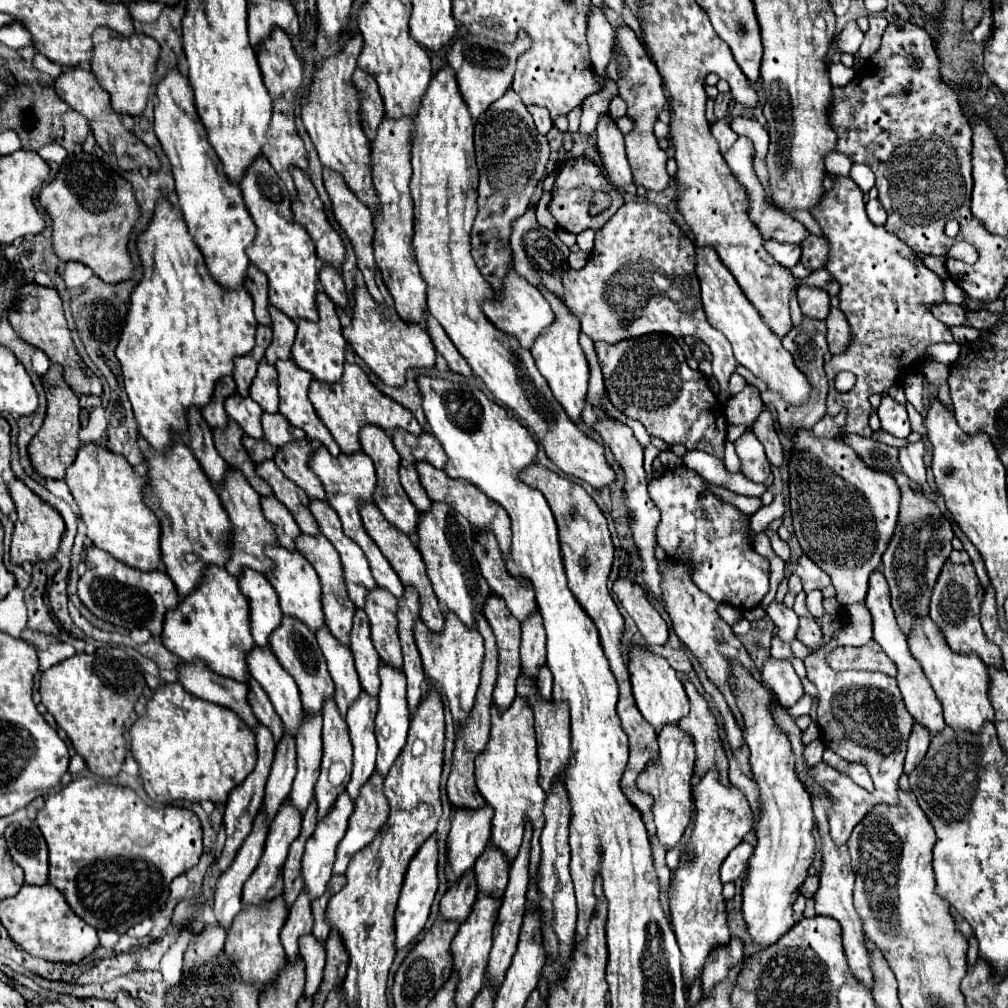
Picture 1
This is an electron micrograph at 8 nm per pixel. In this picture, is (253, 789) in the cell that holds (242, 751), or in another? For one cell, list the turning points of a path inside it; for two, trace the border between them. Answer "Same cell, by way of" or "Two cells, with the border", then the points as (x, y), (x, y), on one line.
Two cells, with the border (222, 807), (226, 804), (231, 790), (239, 786), (255, 769), (258, 756), (254, 731)

